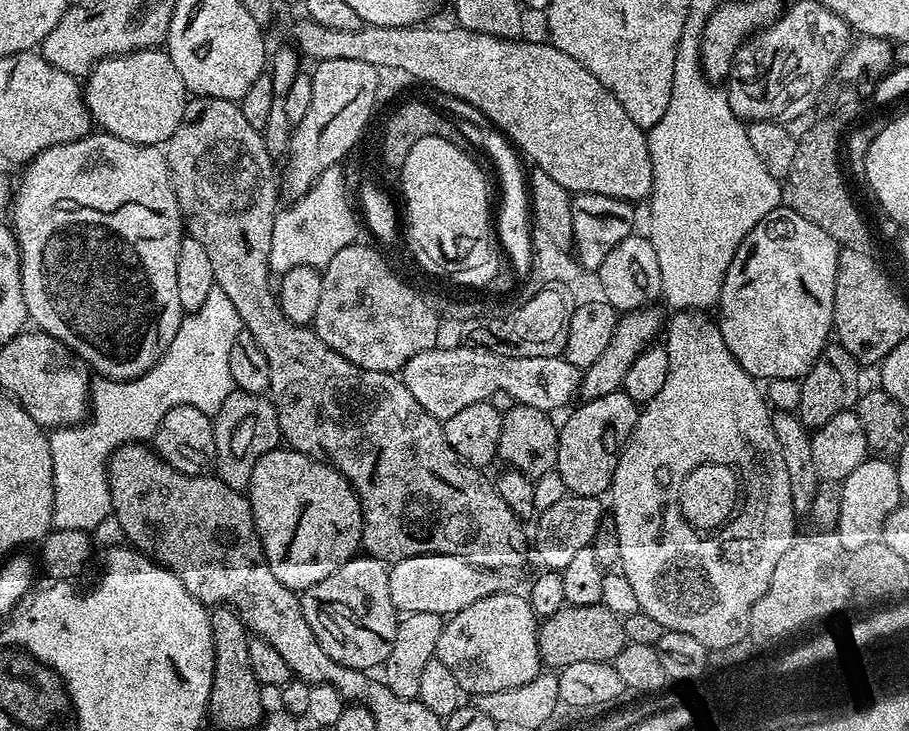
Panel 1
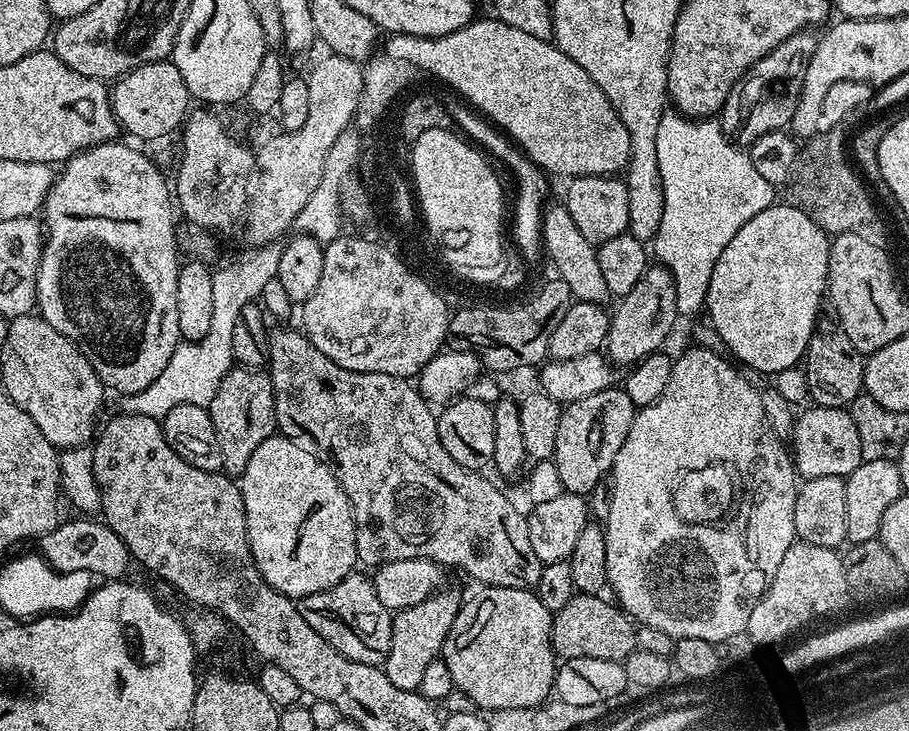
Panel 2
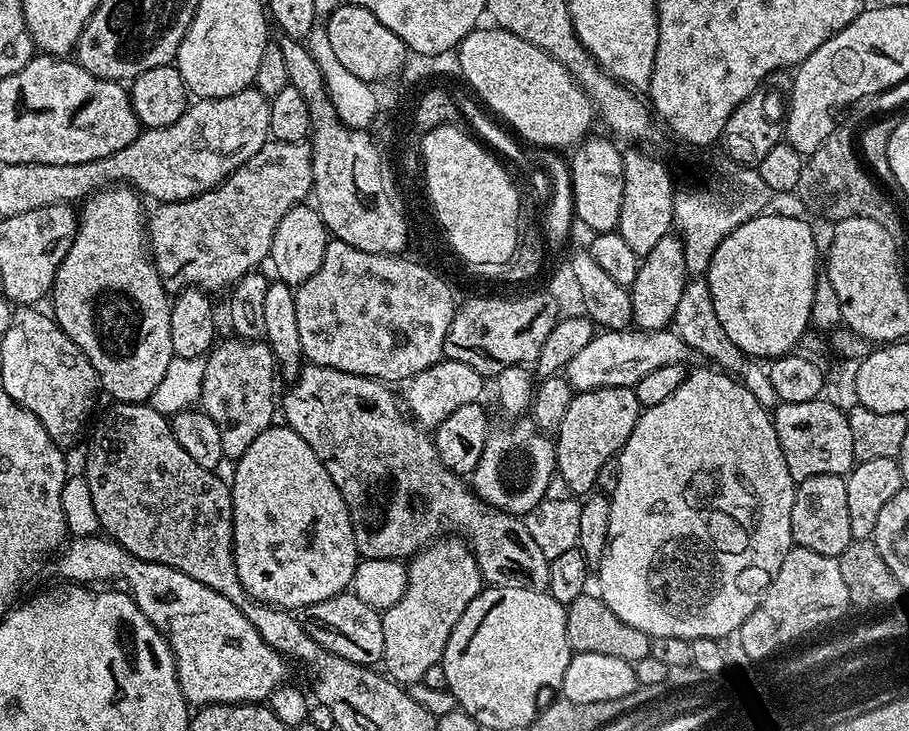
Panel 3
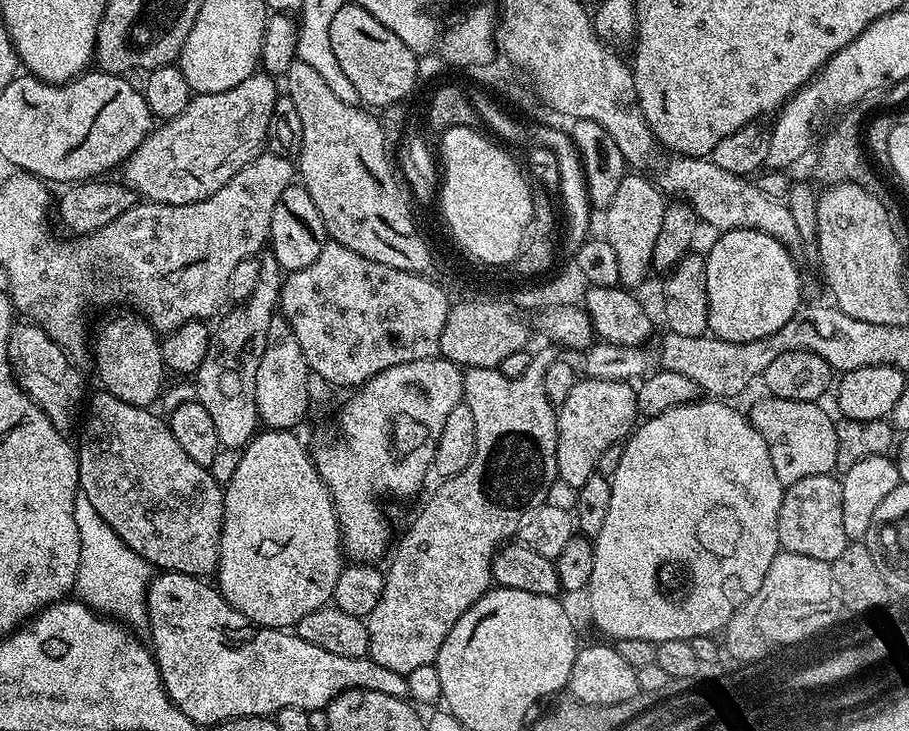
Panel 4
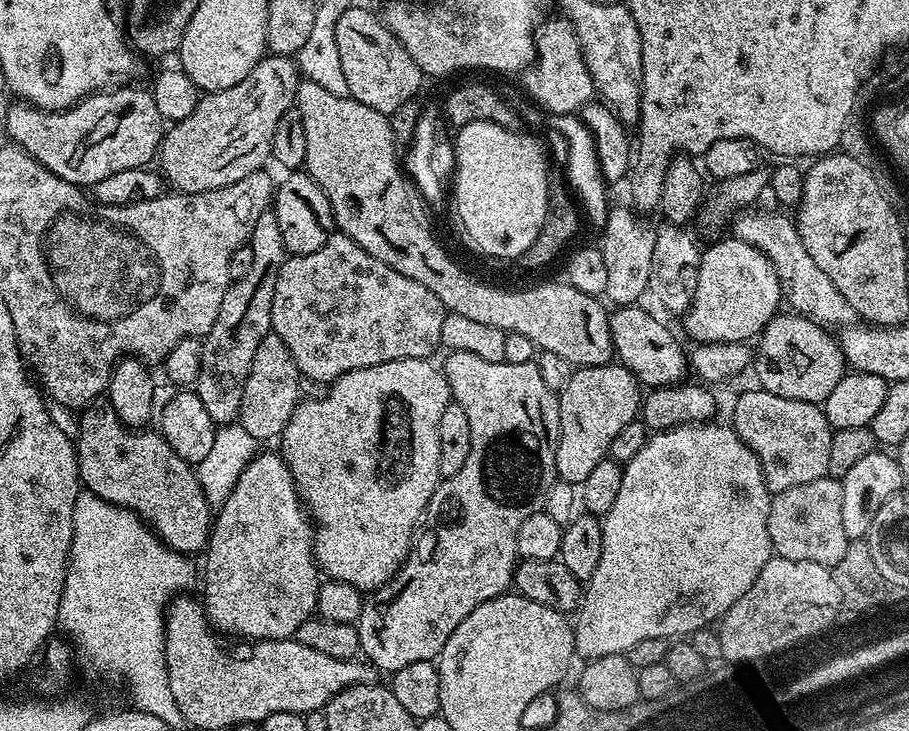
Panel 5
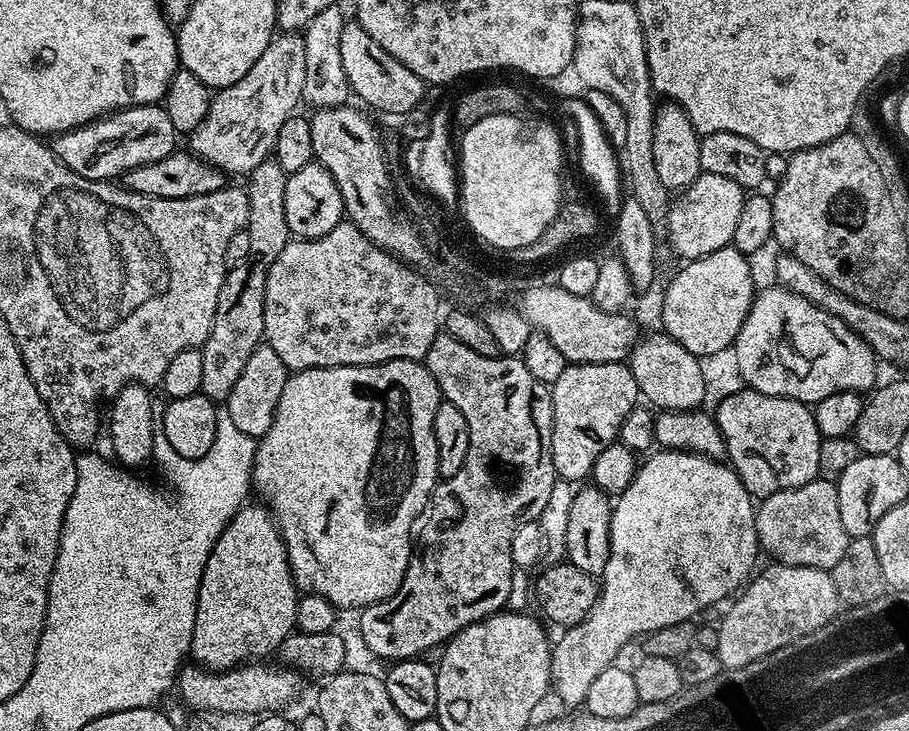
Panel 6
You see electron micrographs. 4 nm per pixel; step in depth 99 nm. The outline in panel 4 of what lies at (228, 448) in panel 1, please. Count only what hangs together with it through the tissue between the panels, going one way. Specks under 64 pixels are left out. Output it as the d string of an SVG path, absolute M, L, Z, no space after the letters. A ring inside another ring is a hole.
M270 254L262 260L262 275L258 278L258 286L254 286L254 294L243 302L237 303L233 312L223 313L224 321L212 332L212 341L206 350L206 358L202 358L202 366L194 374L196 380L195 399L210 413L214 422L214 430L218 430L221 449L243 449L244 445L256 435L260 424L260 415L256 409L256 379L258 378L258 362L262 362L262 350L266 350L266 330L270 330L270 318L278 315L280 303L280 286L282 269Z

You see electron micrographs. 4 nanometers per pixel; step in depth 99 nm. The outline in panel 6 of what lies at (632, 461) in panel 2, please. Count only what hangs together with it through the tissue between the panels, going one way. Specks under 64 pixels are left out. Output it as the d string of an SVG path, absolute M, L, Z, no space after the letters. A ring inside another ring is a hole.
M656 450L645 460L648 461L646 461L645 464L643 461L643 463L637 467L634 478L630 482L630 486L626 486L626 490L615 497L612 521L610 522L610 558L606 562L604 575L599 577L596 601L590 610L590 614L586 614L586 618L582 618L582 622L565 627L563 631L561 631L564 633L562 633L557 640L555 637L554 643L552 644L552 661L550 662L552 683L550 688L554 696L556 692L557 698L565 704L565 709L568 710L576 710L583 705L586 694L590 694L590 685L594 682L594 678L598 678L598 674L602 674L602 670L613 667L615 660L612 659L614 659L635 636L640 638L645 634L661 630L662 627L672 626L674 623L686 622L688 620L695 621L697 619L696 615L698 615L699 612L706 611L711 604L716 604L719 600L724 599L727 601L754 572L752 563L756 560L756 552L758 553L758 541L756 539L757 505L754 503L754 497L748 493L746 486L738 478L738 474L735 470L727 463L711 460L709 456L699 456L696 452Z

